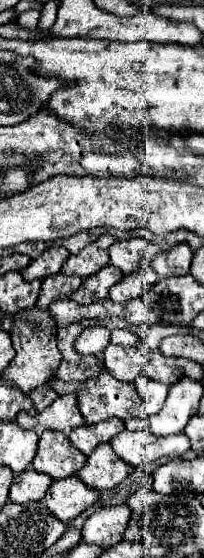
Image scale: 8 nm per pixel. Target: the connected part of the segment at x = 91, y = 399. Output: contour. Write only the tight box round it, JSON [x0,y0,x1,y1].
[50,370,142,424]

